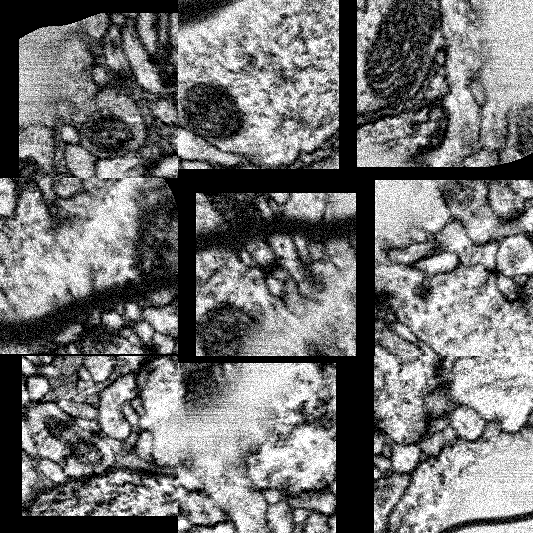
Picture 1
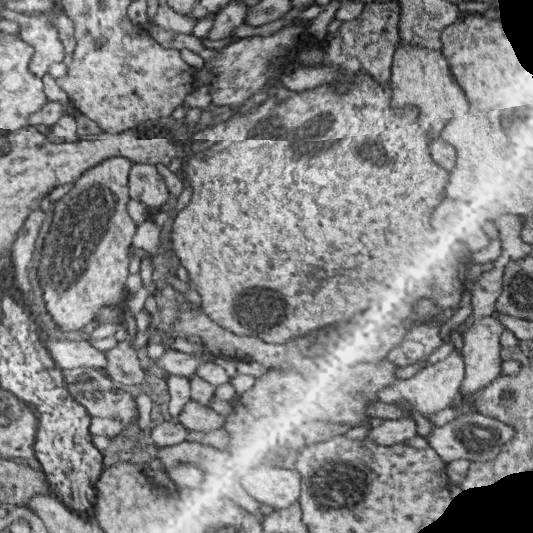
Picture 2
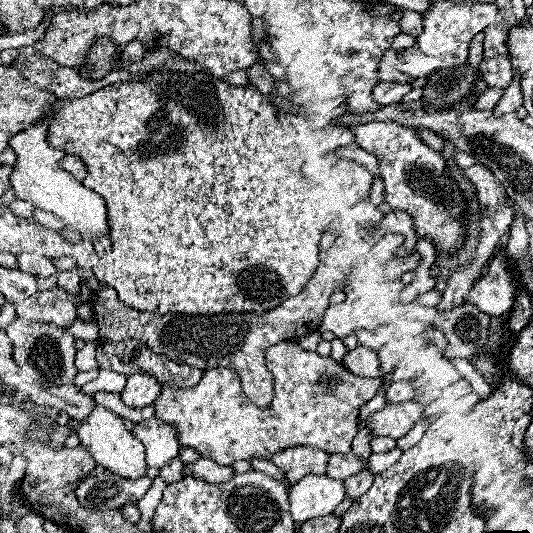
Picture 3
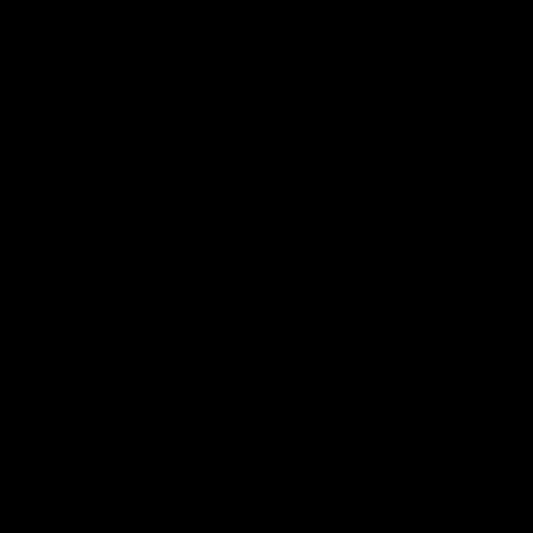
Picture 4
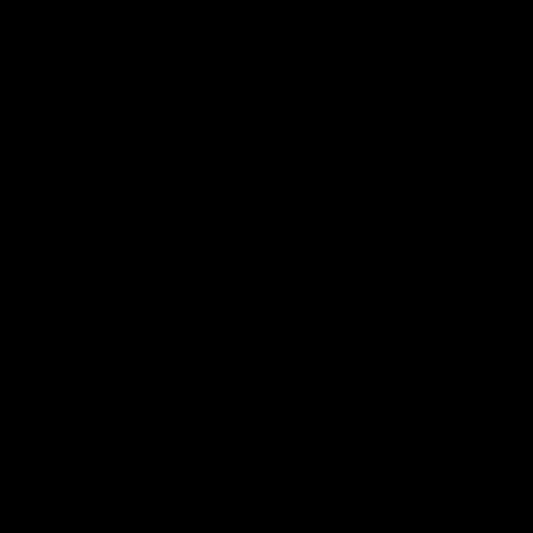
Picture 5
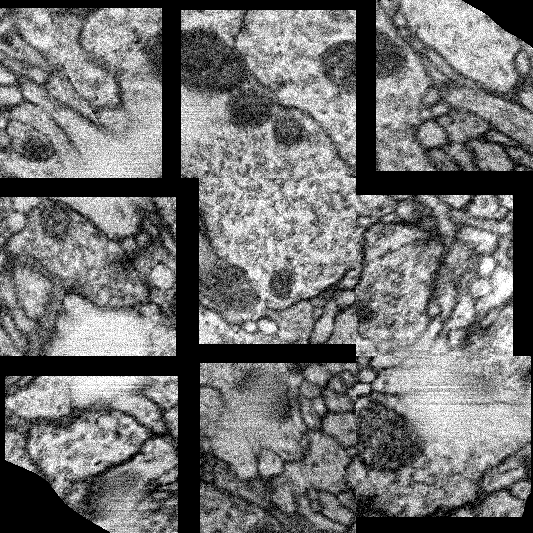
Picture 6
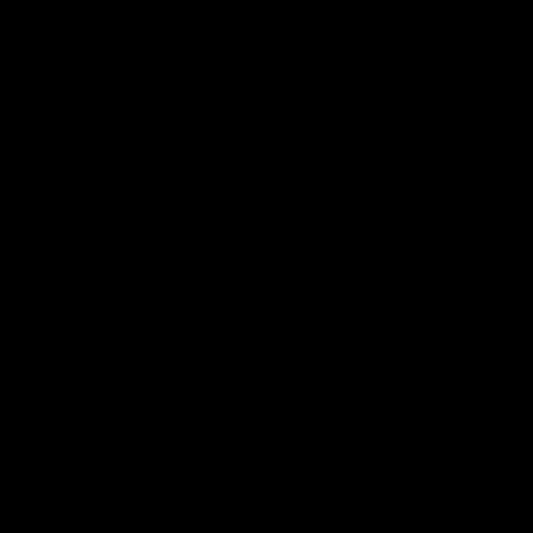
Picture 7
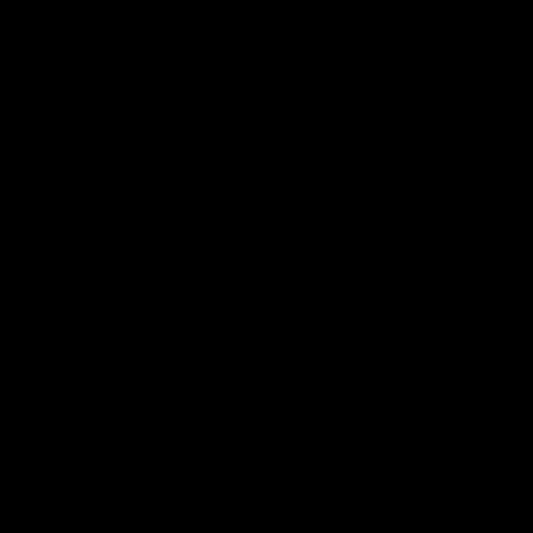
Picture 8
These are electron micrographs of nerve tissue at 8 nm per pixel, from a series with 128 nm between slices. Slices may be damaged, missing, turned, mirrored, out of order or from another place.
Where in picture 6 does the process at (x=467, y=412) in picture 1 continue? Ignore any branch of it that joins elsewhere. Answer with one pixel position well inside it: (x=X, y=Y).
(x=115, y=122)

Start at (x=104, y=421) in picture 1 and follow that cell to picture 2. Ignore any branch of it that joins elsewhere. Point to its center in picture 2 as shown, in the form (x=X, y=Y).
(x=69, y=355)

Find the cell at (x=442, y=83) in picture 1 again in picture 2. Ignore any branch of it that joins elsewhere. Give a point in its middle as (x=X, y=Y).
(x=24, y=248)

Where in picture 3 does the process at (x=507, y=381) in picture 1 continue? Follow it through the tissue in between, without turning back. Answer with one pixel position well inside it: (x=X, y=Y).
(x=37, y=180)

